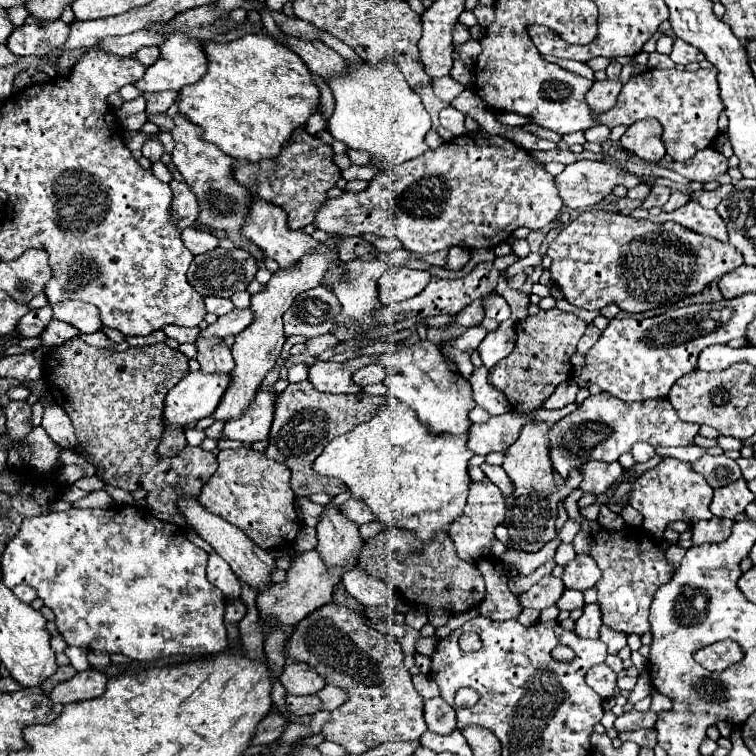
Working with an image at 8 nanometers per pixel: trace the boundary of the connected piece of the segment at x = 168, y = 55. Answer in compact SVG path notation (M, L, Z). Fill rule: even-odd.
M170 34L168 40L160 46L160 58L146 68L142 80L134 86L140 92L162 92L162 90L180 90L182 86L198 82L206 72L206 56L202 52L202 42L194 38L186 38L184 34Z

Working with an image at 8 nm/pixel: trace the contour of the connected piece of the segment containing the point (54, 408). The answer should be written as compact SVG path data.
M48 404L44 408L44 420L42 420L42 428L46 430L46 434L62 448L78 448L78 442L74 438L74 430L70 424L68 414L58 406L58 404Z

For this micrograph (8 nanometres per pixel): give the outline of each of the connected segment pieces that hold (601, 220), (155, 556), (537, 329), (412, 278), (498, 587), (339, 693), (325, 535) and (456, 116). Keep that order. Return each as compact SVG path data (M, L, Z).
M604 210L582 212L552 240L546 254L552 258L552 282L570 304L586 310L618 304L628 314L676 304L744 264L742 254L728 242L700 236L674 222L652 224Z
M114 504L110 508L104 510L80 510L80 508L70 508L66 512L50 512L50 514L40 514L40 516L32 516L26 518L20 524L18 534L6 544L6 550L2 554L2 574L4 574L4 584L8 588L14 588L18 584L28 584L32 588L38 590L38 598L42 598L42 602L52 608L52 612L56 614L56 626L58 632L64 636L68 646L78 646L82 650L102 650L108 654L120 652L124 656L128 656L130 660L154 660L154 658L166 658L166 656L174 656L174 654L218 654L224 648L228 648L228 638L226 638L226 628L224 628L224 606L226 606L226 596L222 592L218 592L218 588L208 582L206 578L206 560L208 554L198 548L196 544L192 544L186 534L170 524L170 522L162 522L158 518L154 518L146 508L140 506L128 506L128 504Z
M552 308L540 310L536 316L520 320L514 328L516 346L510 356L490 368L488 382L508 398L514 410L528 414L536 408L542 408L554 388L570 378L570 356L576 352L576 344L586 330L586 322L574 314Z
M398 266L382 274L382 278L378 280L378 298L384 304L396 304L400 300L412 298L426 288L430 278L432 274L428 270Z
M484 560L478 564L478 570L486 580L486 596L480 602L478 612L492 620L518 618L522 606L518 602L518 596L508 590L508 578L502 570L498 570L498 564L494 564L492 560Z
M324 686L316 696L322 700L322 710L334 710L346 700L346 692L336 686Z
M326 506L316 532L316 552L326 568L348 568L360 556L362 540L358 536L358 526L350 524L350 520L346 520L336 506Z
M446 106L446 108L442 108L440 110L440 124L444 126L444 128L448 128L454 136L462 136L464 132L466 132L466 128L464 128L464 114L462 112L458 112L456 108L452 108L452 106Z

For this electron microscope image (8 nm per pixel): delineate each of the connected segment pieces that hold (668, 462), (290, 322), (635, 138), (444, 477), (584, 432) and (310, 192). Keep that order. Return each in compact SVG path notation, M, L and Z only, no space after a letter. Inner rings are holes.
M664 458L660 464L646 470L632 484L628 492L628 504L644 516L642 528L656 542L662 540L662 532L666 530L666 526L676 520L682 520L688 524L710 520L712 518L712 512L708 508L710 500L712 500L712 488L704 480L704 476L696 474L688 462L682 462L676 458Z
M324 286L302 292L302 296L298 296L284 312L284 334L304 338L328 334L334 328L340 312L342 306L338 298Z
M648 118L648 120L638 120L636 124L628 126L624 136L620 138L620 144L622 148L634 152L636 156L644 160L658 162L666 154L660 136L662 136L660 122L654 118Z
M400 402L396 406L382 406L370 422L364 422L352 432L334 438L314 460L312 468L322 476L342 480L350 488L352 498L364 502L372 514L376 514L376 522L386 524L386 528L398 528L414 534L416 542L422 546L434 540L440 530L448 530L466 508L470 484L466 468L468 460L472 458L470 450L466 448L466 440L468 436L438 436L438 440L434 440L434 436L430 436L426 428L418 424L414 412Z
M600 392L598 396L588 396L576 412L552 426L550 460L562 476L568 476L572 468L578 468L578 464L584 464L586 460L614 462L622 454L630 452L636 442L646 442L654 448L690 446L694 444L698 430L698 424L682 422L666 398L626 404L608 392Z
M296 128L276 158L260 164L234 160L232 174L234 180L248 188L252 196L280 206L288 214L290 230L302 230L304 226L314 222L318 208L326 202L326 192L336 186L340 178L340 170L334 164L332 156L334 152L330 144L324 144L318 136L308 134L306 128Z

